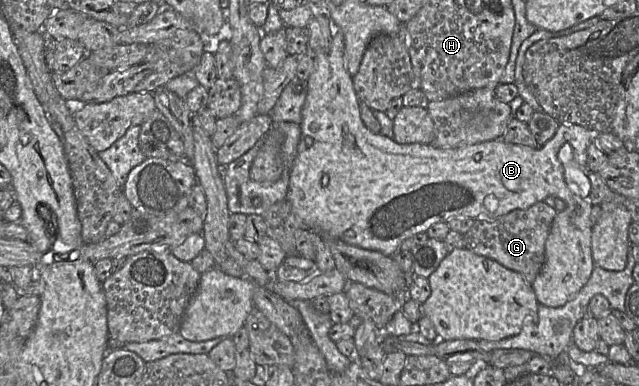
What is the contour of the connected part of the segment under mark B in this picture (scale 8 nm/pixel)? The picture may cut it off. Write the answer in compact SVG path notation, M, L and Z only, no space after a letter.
M338 28L333 30L333 38L328 52L312 55L315 68L312 75L307 79L307 96L302 109L302 121L300 123L301 136L297 148L297 156L293 163L289 176L289 185L286 199L290 202L294 213L305 224L306 229L311 234L311 241L315 247L315 263L317 267L324 270L335 267L329 241L339 239L348 245L357 246L367 250L379 251L386 256L392 256L400 244L407 238L426 232L432 225L438 222L446 222L455 217L468 217L471 219L493 220L508 214L516 209L527 209L537 202L543 202L547 197L553 196L565 202L563 211L556 214L551 225L547 240L545 242L545 261L541 271L532 284L538 304L558 308L572 300L581 288L589 280L595 266L591 252L591 229L590 212L593 204L588 196L591 193L591 185L587 177L587 148L594 138L594 133L576 124L560 124L555 135L541 148L530 148L515 145L496 139L474 145L463 146L456 149L441 149L430 144L398 144L394 139L370 131L363 123L360 115L360 100L355 92L352 76L346 69L344 59L344 35Z

